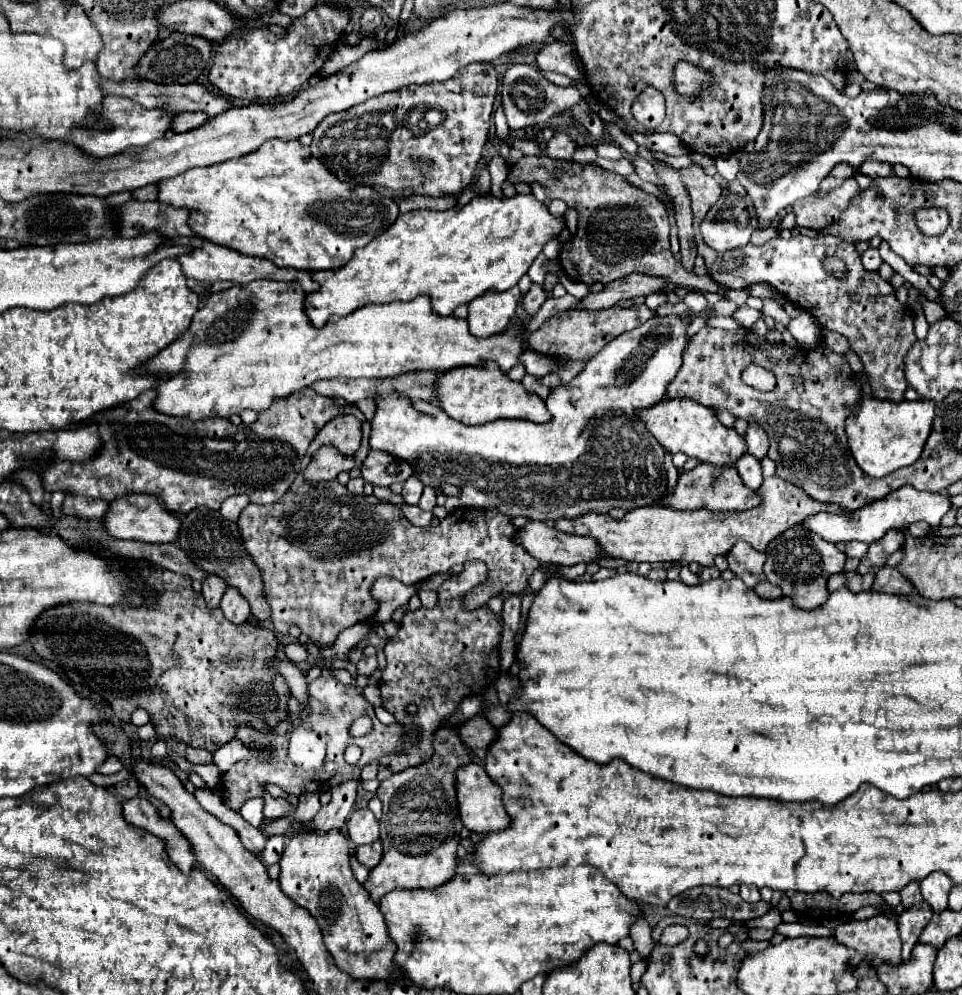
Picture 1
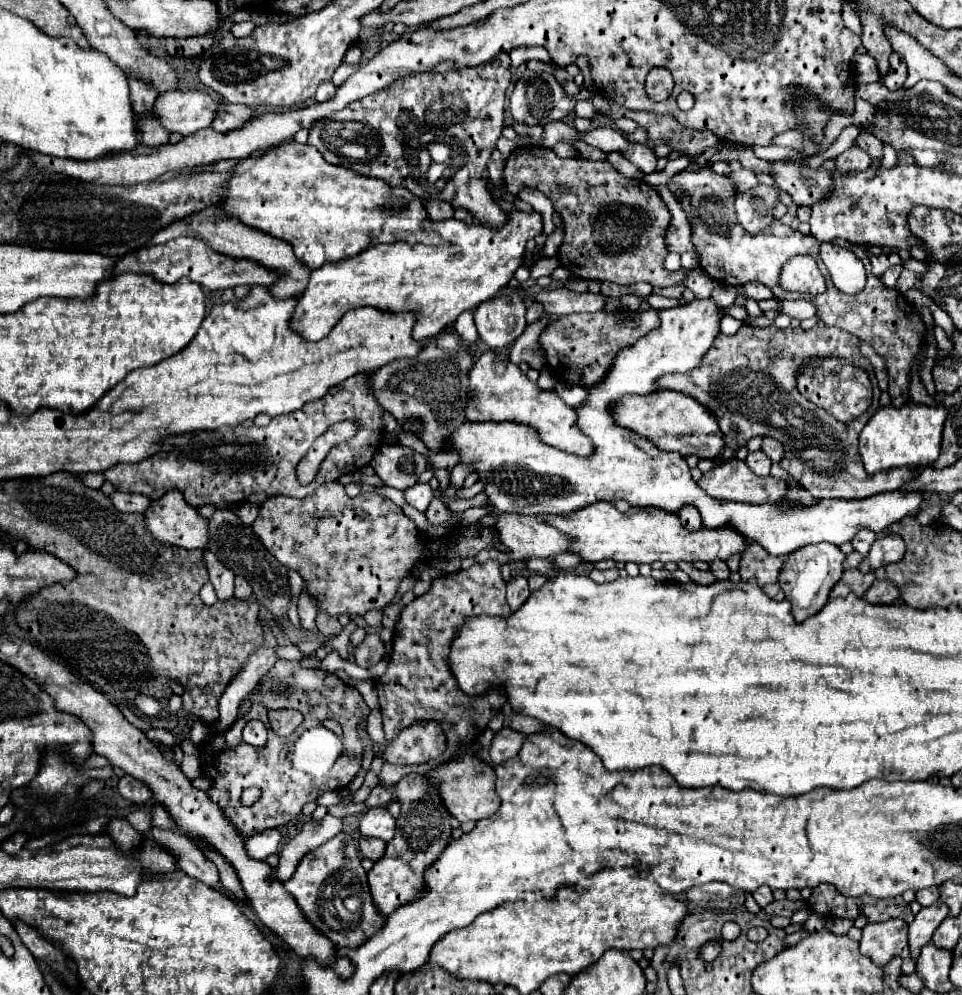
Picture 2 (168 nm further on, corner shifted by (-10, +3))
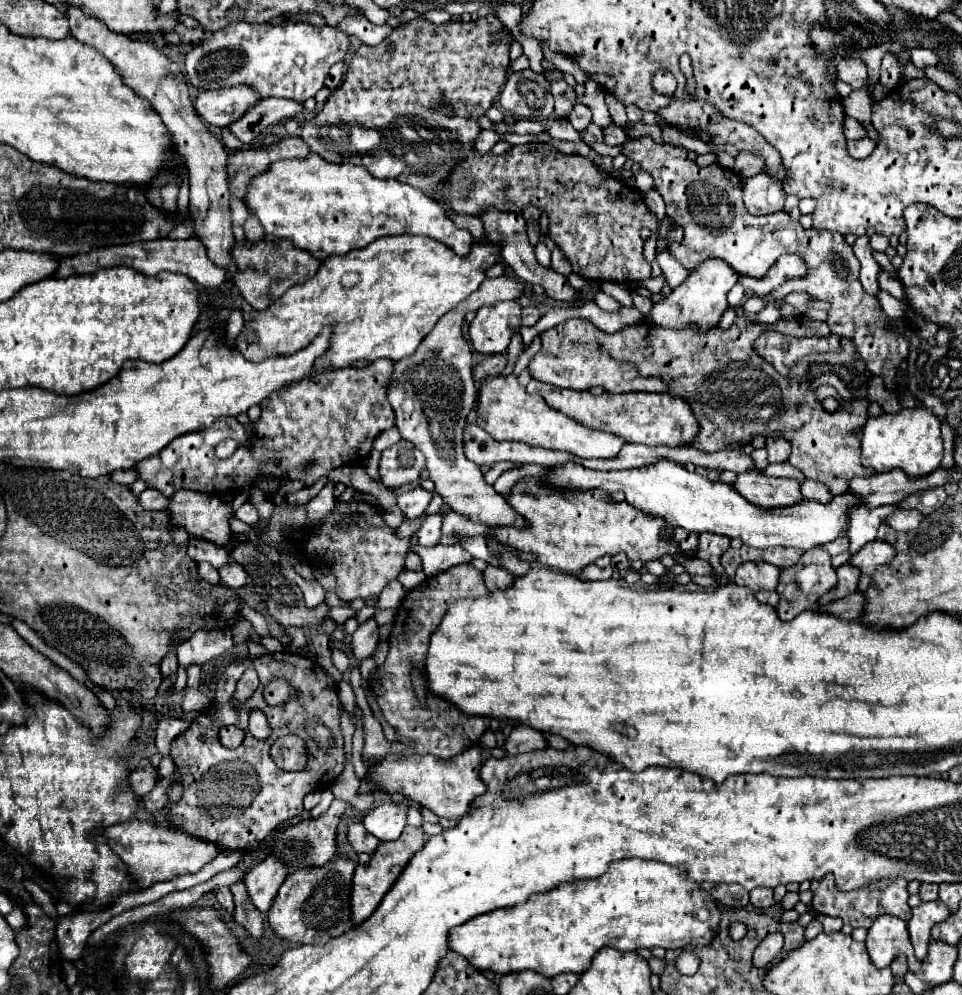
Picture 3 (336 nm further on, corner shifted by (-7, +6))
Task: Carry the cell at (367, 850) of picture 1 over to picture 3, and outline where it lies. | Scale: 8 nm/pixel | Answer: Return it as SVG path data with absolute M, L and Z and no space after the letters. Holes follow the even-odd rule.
M351 823L349 825L349 835L347 835L351 847L357 853L373 853L379 845L379 839L375 839L375 835L371 835L363 823Z

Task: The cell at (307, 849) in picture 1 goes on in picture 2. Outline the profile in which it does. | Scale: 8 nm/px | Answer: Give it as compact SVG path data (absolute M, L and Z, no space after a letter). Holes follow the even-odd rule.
M342 832L306 854L292 878L284 882L284 888L296 898L306 918L338 948L358 948L386 924L386 916L378 914L370 898L366 870L360 866L356 842L350 834Z

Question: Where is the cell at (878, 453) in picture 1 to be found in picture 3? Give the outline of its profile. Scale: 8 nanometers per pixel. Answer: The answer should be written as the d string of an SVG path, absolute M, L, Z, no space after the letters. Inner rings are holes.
M927 407L901 409L897 413L883 413L879 417L871 417L863 429L861 463L875 469L875 473L901 469L909 479L925 477L933 473L943 461L943 439L939 425L939 419Z

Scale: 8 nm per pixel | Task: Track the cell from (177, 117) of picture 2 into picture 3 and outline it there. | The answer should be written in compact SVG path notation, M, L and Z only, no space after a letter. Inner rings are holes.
M225 87L219 91L203 91L197 97L197 113L199 117L217 127L227 127L241 119L247 109L259 103L261 95L255 95L251 87Z

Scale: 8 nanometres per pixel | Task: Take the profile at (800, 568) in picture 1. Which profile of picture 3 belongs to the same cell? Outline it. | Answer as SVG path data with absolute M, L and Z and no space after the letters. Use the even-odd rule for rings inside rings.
M813 547L809 549L801 561L793 567L787 567L781 571L779 575L779 585L777 585L777 593L781 597L779 605L777 605L777 615L781 621L791 621L795 619L799 613L813 609L817 605L817 599L821 595L825 595L827 591L831 591L837 583L837 575L835 569L831 567L831 557L823 547Z

